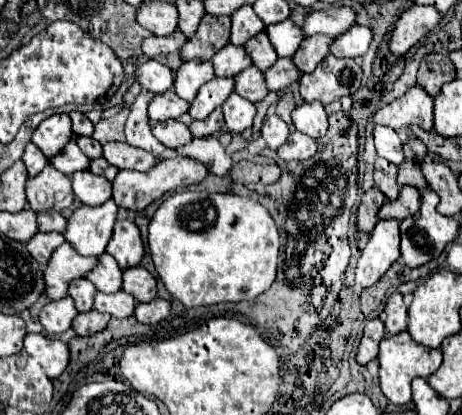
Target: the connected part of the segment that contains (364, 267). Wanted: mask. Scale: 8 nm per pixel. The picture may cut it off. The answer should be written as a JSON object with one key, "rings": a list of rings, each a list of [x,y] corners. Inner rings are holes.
{"rings":[[[381,219],[357,261],[355,281],[361,287],[371,287],[399,259],[399,255],[399,221]]]}

